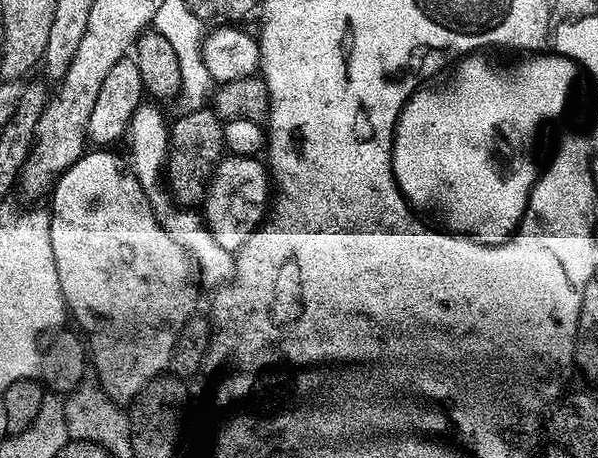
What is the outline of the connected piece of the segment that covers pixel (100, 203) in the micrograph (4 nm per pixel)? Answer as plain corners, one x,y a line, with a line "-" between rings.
94,147
89,151
83,152
83,155
80,159
76,159
74,163
64,172
62,172
61,177
58,178
57,183
55,183
52,192
49,194
48,202
50,201
50,205
48,204
48,212
51,219
51,239
52,239
52,254
56,263
56,274
60,275
60,291
64,295
64,299
66,300
66,307
69,313
69,316
74,317
74,321
79,325
80,328
83,329
81,332
84,334
85,344
88,346
88,357
92,362
92,369
98,374
96,374
96,379
98,383
100,383
102,390
111,398
114,399
115,402
122,403
121,401
127,401
127,403
133,402
135,398
137,398
138,394
142,392
143,389
146,388
147,385
150,384
151,381
163,376
171,368
173,359
174,359
174,348
176,347
176,343
178,342
178,336
182,333
182,329
186,326
186,322
191,320
195,316
194,308
198,305
198,289
200,290
200,277
196,272
196,261
192,256
190,249
186,247
185,244
175,234
171,233
169,229
166,228
165,224
160,220
159,214
158,217
154,214
154,209
150,206
150,200
152,200
151,194
146,193
144,191
144,187
140,183
140,179
136,179
136,175
134,174
133,169
130,168
127,158
125,156
117,157
114,153
109,153
110,149
106,147

